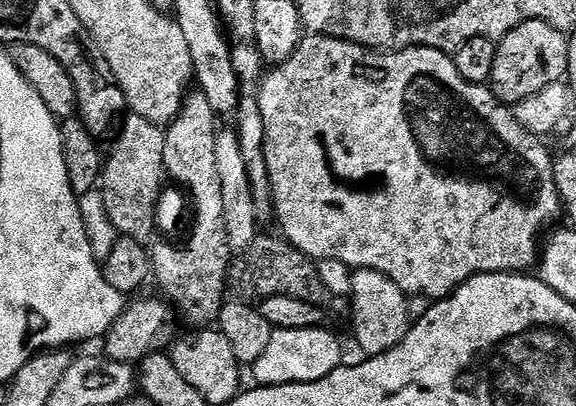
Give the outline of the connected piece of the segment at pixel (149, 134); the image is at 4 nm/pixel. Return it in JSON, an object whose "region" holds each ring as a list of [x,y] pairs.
{"region":[[[129,114],[123,120],[124,128],[112,147],[112,152],[107,152],[106,162],[102,170],[102,192],[105,199],[105,211],[116,231],[126,238],[143,245],[150,244],[152,238],[158,235],[157,230],[157,207],[166,183],[166,172],[164,169],[164,131],[155,123],[151,123],[146,117],[138,117]]]}

